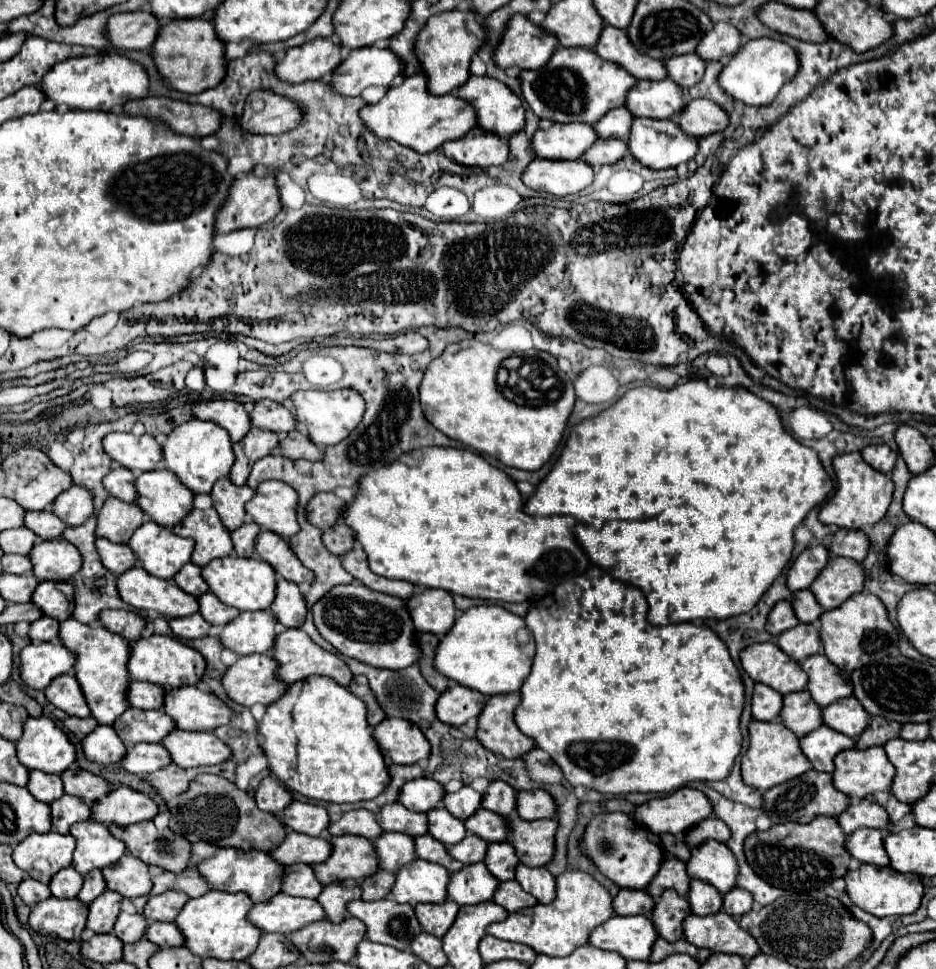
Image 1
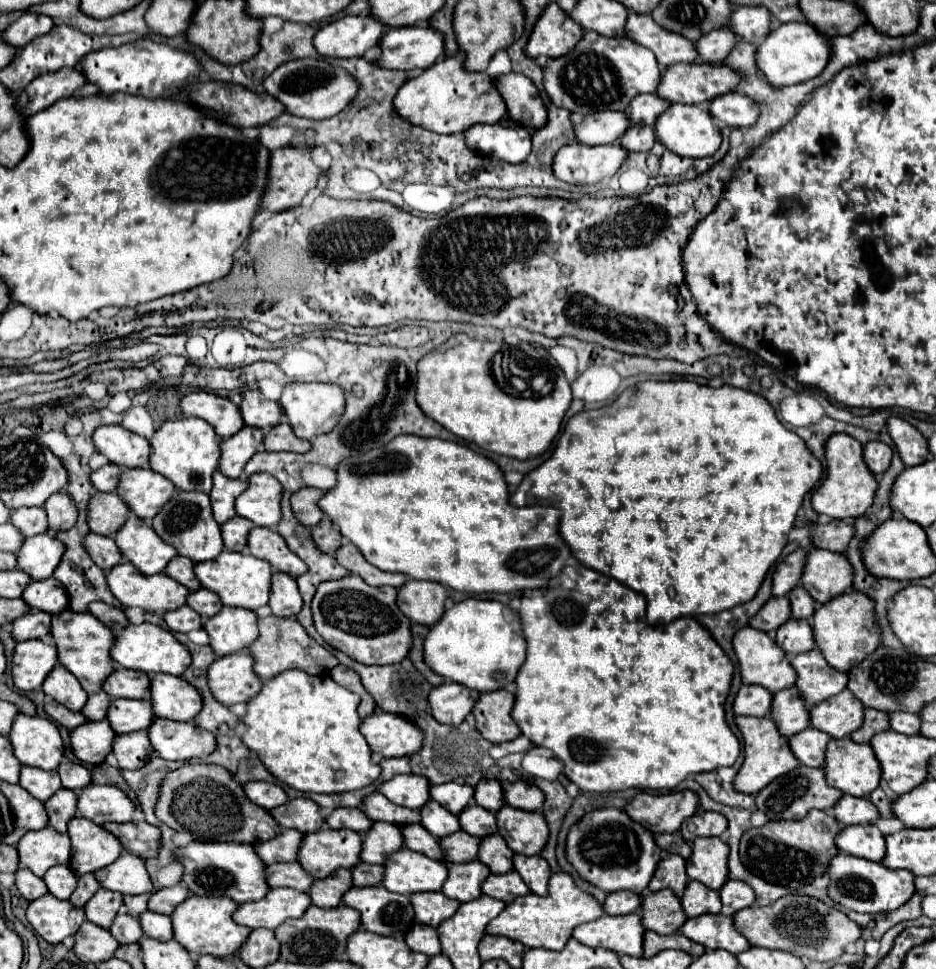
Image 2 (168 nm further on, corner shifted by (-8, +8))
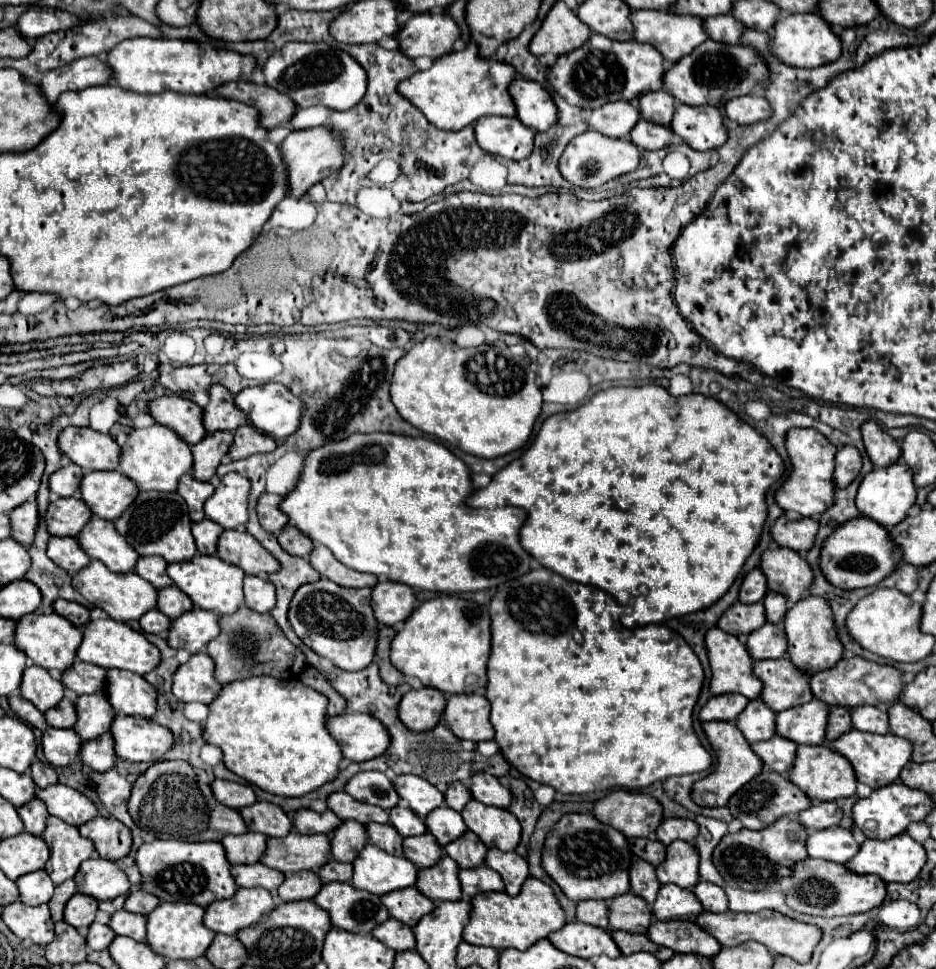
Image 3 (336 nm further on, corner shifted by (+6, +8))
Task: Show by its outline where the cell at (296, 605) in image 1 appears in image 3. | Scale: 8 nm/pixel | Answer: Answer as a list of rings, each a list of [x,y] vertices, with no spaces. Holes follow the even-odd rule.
[[[247,575],[243,591],[245,591],[247,607],[257,613],[269,613],[277,603],[277,593],[269,579],[261,579],[257,575]]]

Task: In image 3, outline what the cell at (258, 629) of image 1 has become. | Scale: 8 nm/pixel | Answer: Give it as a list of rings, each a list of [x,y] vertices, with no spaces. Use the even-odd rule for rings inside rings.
[[[193,607],[189,613],[181,615],[173,621],[169,629],[169,645],[173,649],[185,649],[189,653],[203,651],[211,639],[221,633],[219,615],[201,611],[201,607]]]

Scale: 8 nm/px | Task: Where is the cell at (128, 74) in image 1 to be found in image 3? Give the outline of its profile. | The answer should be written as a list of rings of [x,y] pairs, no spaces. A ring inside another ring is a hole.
[[[135,37],[121,41],[107,55],[107,65],[113,71],[115,83],[125,91],[135,93],[209,93],[221,83],[237,81],[241,75],[251,75],[255,69],[253,57],[243,57],[233,51],[213,49],[209,43],[193,43],[179,39],[149,39]]]

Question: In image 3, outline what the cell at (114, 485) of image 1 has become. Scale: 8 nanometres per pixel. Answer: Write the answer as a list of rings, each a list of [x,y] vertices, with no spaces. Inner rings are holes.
[[[69,463],[49,477],[49,489],[55,497],[73,497],[79,495],[81,479],[83,479],[83,469],[77,467],[75,463]]]

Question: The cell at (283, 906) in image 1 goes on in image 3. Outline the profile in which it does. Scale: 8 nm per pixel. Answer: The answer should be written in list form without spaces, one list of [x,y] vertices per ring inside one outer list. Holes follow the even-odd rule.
[[[261,887],[239,889],[233,899],[213,901],[205,911],[205,925],[215,933],[235,935],[237,931],[255,925],[263,915],[277,907],[275,897]]]

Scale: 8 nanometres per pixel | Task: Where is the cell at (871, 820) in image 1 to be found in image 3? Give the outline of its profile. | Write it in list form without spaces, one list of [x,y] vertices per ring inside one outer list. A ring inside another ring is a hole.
[[[817,801],[809,809],[797,815],[797,821],[807,829],[827,829],[837,827],[843,817],[843,809],[833,801]]]

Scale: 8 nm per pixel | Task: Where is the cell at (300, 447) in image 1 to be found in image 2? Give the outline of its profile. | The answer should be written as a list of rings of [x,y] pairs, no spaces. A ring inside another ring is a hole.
[[[279,423],[279,425],[271,427],[265,433],[263,447],[265,447],[265,451],[293,451],[293,453],[303,453],[303,451],[311,449],[311,443],[295,437],[295,433],[291,431],[291,427],[287,423]]]

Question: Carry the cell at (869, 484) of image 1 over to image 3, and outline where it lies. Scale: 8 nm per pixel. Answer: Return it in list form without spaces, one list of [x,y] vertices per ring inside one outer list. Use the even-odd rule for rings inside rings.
[[[791,429],[787,433],[785,445],[793,461],[793,473],[783,483],[783,487],[775,493],[777,503],[785,511],[795,511],[801,517],[811,517],[813,513],[821,515],[823,511],[835,505],[837,487],[833,481],[833,473],[835,473],[837,447],[829,443],[829,439],[825,439],[825,435],[821,435],[817,429]]]

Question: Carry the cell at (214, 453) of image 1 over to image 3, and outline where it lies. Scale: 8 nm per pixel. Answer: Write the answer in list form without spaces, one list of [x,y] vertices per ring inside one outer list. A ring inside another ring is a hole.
[[[153,425],[147,429],[133,429],[129,433],[127,445],[121,449],[119,471],[133,479],[141,491],[177,491],[181,475],[189,473],[193,467],[191,447],[169,427]]]

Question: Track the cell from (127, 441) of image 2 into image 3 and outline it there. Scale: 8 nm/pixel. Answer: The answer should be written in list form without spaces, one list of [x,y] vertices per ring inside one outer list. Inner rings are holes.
[[[67,427],[59,433],[59,447],[83,471],[113,471],[119,467],[121,447],[111,435],[91,427]]]

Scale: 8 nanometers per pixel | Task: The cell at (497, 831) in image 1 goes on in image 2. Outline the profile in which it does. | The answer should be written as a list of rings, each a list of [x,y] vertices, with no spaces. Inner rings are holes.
[[[467,805],[463,813],[459,813],[459,825],[461,825],[461,831],[475,835],[479,839],[485,835],[493,835],[497,831],[495,815],[479,805]]]

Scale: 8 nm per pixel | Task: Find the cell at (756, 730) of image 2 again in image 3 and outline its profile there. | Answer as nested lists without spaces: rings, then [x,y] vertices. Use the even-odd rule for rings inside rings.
[[[707,721],[707,723],[703,723],[703,731],[707,733],[713,749],[717,751],[719,763],[717,763],[717,769],[709,777],[705,777],[693,785],[693,799],[701,807],[721,807],[729,801],[729,797],[737,789],[741,789],[745,783],[749,783],[755,775],[759,775],[763,771],[763,761],[759,755],[755,755],[749,741],[743,737],[743,733],[739,731],[739,727],[735,723]]]

